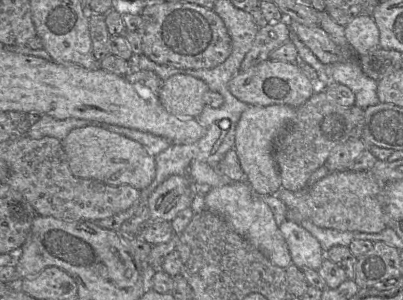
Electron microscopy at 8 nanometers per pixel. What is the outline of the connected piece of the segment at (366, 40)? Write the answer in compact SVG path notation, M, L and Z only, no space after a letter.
M372 16L355 17L345 26L345 36L348 45L357 56L381 48L380 32Z

